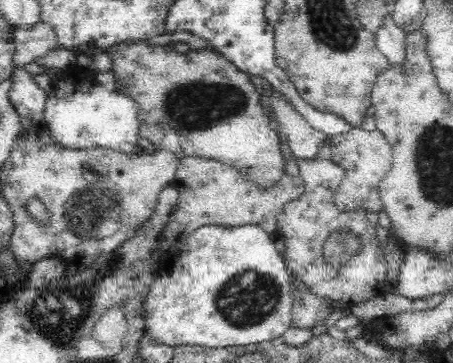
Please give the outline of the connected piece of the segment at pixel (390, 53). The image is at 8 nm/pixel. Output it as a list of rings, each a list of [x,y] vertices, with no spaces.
[[[387,16],[375,34],[377,47],[387,58],[388,66],[403,69],[406,60],[406,32],[395,25],[392,16]]]

